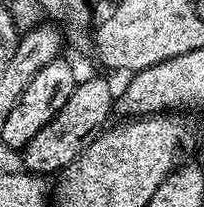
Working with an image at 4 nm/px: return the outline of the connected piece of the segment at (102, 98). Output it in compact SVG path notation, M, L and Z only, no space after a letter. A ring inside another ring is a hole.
M94 75L76 86L77 90L70 95L69 101L65 101L54 112L53 116L42 125L39 131L26 145L24 168L30 174L55 173L60 174L73 160L85 149L87 142L106 124L109 112L113 109L113 89L101 78Z

